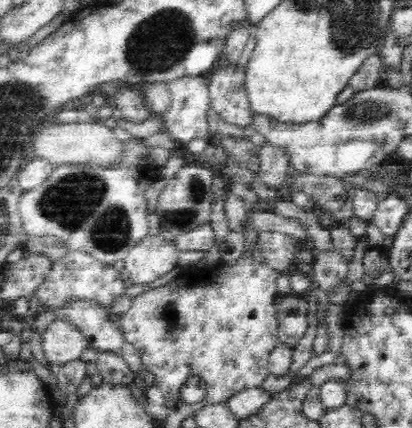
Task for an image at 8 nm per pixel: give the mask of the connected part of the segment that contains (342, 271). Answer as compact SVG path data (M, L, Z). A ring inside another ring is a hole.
M333 246L327 249L317 249L313 254L315 260L311 275L314 282L317 282L324 290L328 287L339 286L346 277L349 263L349 258L345 257L343 250Z

